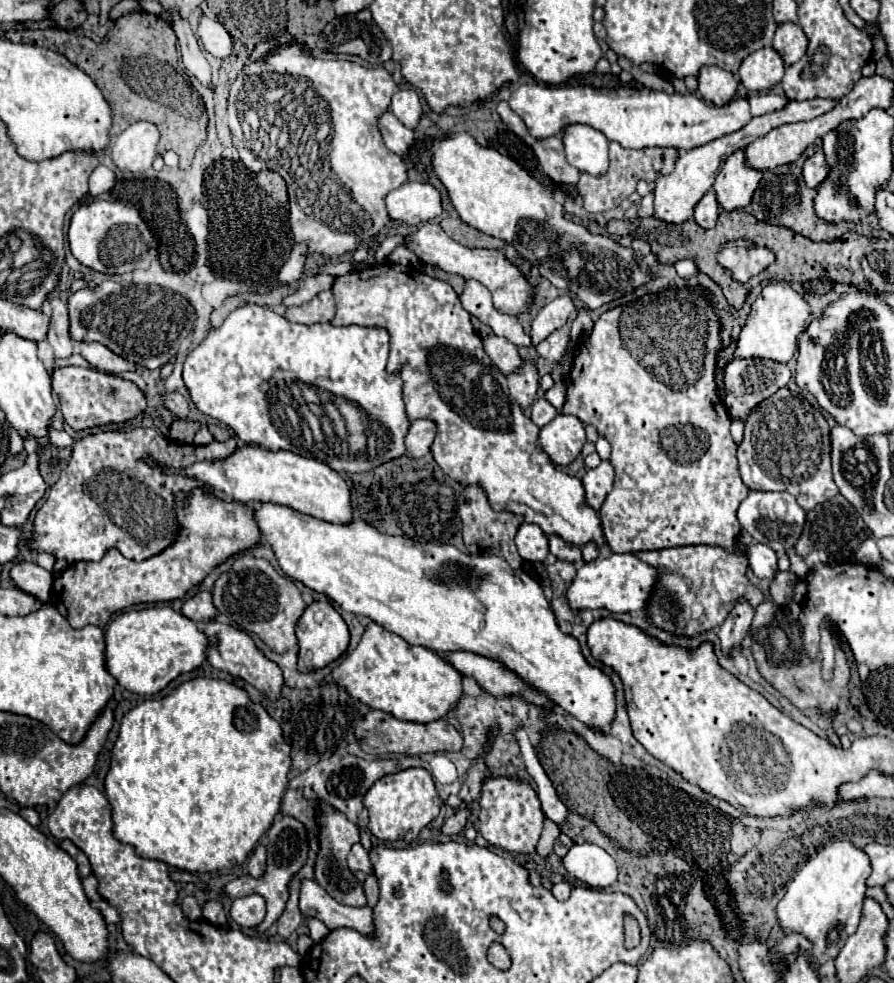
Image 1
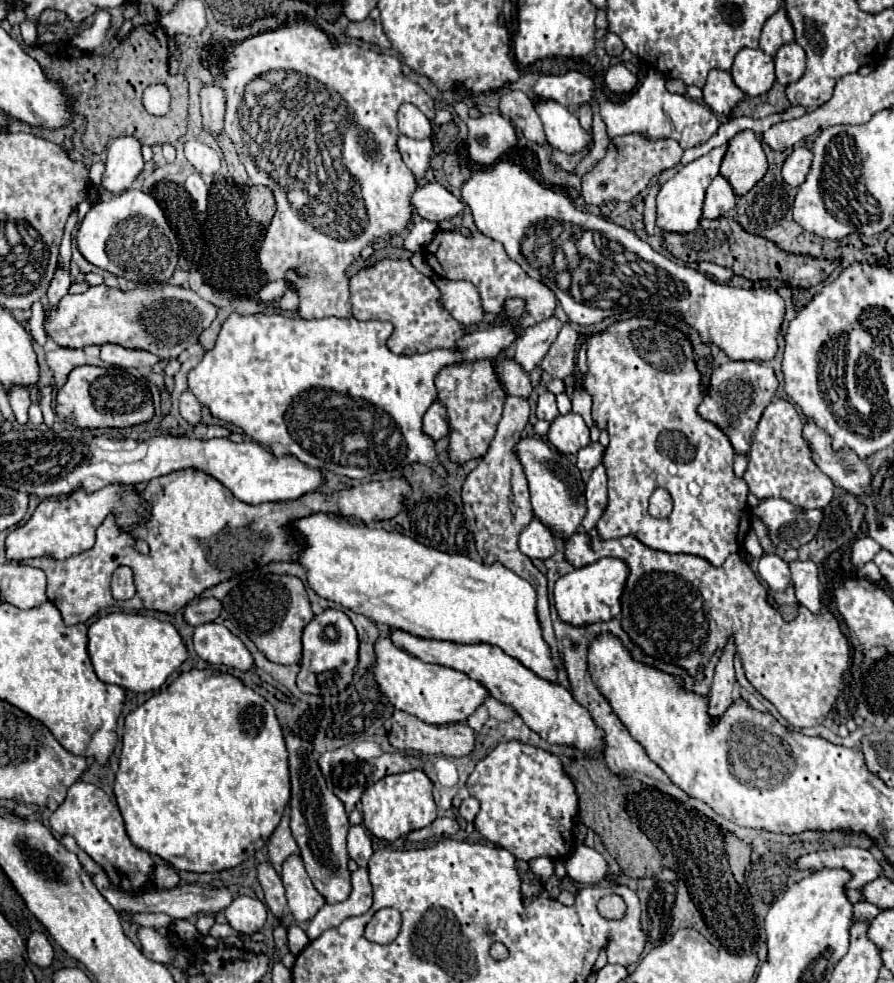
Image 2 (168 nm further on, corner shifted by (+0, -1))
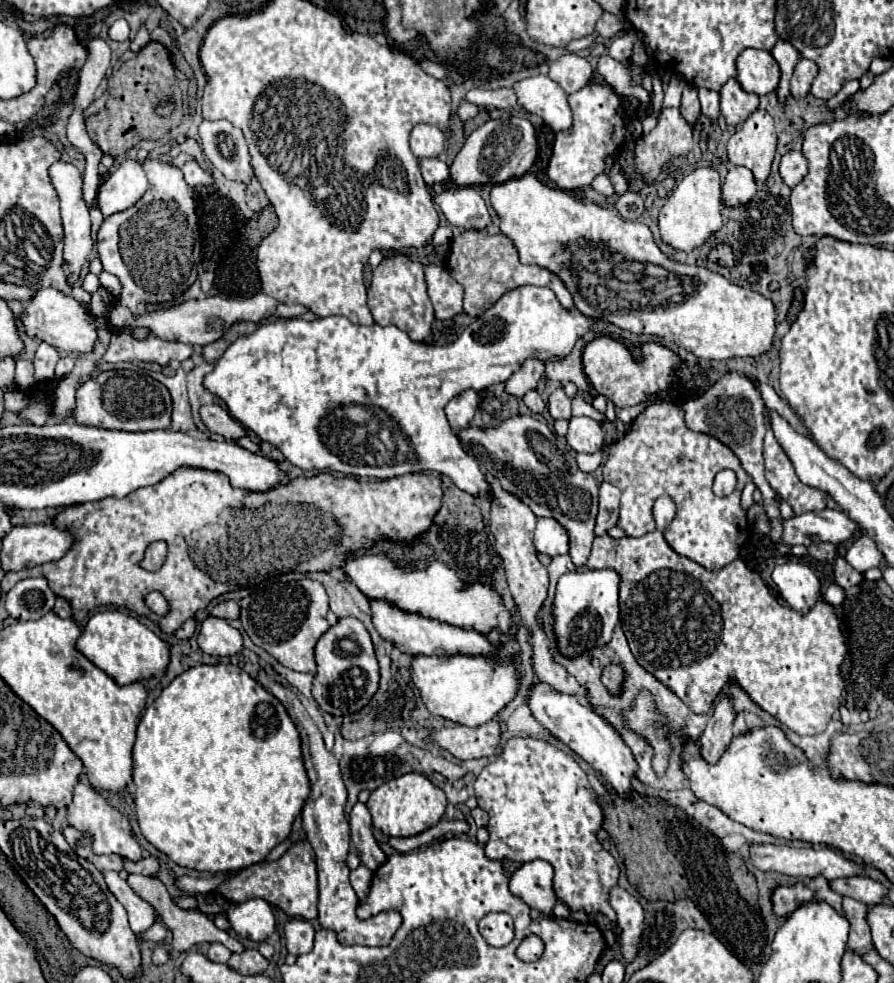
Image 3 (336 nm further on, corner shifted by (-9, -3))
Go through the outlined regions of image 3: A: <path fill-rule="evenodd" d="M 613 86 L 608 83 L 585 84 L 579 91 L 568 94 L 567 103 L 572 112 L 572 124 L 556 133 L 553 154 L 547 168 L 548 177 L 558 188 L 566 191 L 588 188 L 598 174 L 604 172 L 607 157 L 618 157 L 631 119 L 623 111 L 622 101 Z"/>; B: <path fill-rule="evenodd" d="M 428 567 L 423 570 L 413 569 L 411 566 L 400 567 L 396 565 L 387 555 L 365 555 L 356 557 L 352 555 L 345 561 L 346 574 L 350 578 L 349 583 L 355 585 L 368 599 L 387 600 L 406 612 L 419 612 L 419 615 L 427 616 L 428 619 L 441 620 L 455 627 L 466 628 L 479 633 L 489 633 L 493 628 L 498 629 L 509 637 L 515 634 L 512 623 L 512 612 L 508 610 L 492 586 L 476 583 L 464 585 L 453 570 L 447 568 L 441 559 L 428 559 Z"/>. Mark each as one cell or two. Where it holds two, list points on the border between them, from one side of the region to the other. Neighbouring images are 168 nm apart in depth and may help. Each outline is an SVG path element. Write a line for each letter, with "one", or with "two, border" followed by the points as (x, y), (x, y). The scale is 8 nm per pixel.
A: one
B: one

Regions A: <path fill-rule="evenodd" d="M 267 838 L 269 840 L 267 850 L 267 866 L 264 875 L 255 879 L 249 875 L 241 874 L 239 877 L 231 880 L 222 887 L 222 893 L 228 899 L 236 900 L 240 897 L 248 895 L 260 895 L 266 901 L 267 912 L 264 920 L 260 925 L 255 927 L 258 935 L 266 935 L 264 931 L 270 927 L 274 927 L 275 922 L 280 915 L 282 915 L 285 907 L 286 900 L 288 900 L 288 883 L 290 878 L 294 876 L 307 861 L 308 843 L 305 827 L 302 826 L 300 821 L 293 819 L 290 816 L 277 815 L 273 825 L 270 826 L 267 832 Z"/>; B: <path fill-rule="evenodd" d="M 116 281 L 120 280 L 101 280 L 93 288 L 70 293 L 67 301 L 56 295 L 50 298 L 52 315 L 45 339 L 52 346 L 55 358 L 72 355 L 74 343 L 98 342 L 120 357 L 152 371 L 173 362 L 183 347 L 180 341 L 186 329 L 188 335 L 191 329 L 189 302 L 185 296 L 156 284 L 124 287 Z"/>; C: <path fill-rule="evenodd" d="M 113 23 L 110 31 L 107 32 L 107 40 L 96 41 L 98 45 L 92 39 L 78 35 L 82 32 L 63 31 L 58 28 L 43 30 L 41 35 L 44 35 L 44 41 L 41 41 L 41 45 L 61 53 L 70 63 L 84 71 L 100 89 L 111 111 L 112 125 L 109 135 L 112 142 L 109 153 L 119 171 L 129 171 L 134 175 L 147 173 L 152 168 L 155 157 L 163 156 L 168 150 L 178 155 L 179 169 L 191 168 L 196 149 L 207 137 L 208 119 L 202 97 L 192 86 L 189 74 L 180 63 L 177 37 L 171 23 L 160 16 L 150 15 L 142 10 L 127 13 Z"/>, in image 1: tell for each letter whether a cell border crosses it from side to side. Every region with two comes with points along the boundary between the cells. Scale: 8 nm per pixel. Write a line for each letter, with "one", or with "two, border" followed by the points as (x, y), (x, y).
A: one
B: two, border (67, 301), (69, 337), (74, 342)
C: two, border (112, 139), (132, 122), (140, 119), (148, 120), (158, 131), (157, 154)

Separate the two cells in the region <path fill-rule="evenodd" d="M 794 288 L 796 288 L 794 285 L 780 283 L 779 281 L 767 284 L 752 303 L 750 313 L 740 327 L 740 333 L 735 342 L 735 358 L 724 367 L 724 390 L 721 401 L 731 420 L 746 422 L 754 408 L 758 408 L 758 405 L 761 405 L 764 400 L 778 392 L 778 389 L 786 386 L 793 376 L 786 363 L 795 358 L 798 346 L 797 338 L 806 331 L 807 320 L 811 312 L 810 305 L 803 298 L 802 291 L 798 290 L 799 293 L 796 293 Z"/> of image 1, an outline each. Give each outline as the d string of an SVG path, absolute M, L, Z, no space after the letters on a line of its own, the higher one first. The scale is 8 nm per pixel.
M773 281L767 284L750 307L746 321L740 327L740 333L735 342L735 357L750 360L772 360L787 363L795 358L798 337L806 331L810 314L810 305L803 298L804 294L794 291L794 285Z
M735 357L724 367L724 390L721 401L727 409L731 420L746 422L750 412L758 408L764 400L778 392L778 389L790 382L793 373L786 363L779 363L772 360L750 360Z

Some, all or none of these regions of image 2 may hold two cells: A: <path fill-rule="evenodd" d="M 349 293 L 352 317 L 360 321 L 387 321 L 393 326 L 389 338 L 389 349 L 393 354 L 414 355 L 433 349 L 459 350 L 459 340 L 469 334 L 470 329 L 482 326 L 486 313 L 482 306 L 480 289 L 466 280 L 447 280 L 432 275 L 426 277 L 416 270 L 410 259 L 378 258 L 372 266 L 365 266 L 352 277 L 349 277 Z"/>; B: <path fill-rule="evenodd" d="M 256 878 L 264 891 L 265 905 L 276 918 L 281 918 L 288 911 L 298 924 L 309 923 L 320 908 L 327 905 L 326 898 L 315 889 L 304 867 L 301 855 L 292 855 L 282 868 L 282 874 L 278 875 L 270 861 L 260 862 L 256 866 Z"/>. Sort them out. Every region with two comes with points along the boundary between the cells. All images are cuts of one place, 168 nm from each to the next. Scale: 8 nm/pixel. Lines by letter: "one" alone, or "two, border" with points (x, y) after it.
A: two, border (431, 277), (434, 285), (441, 293), (441, 305), (454, 318), (470, 328)
B: two, border (281, 875), (280, 879), (288, 910)

